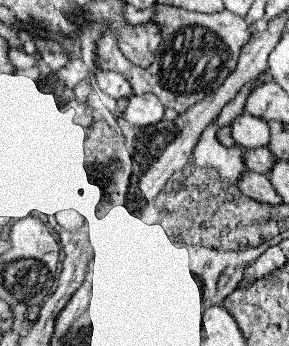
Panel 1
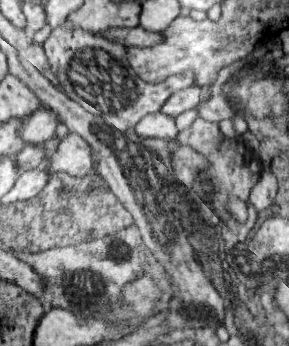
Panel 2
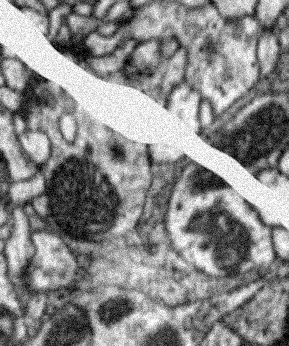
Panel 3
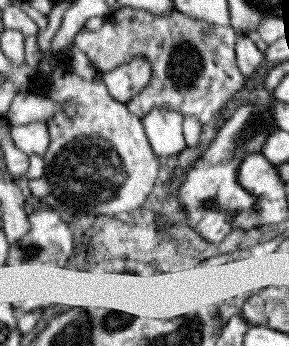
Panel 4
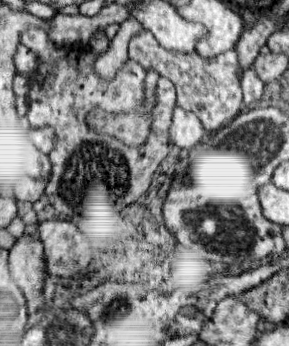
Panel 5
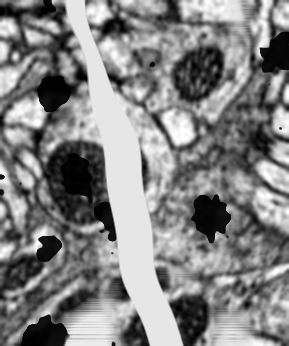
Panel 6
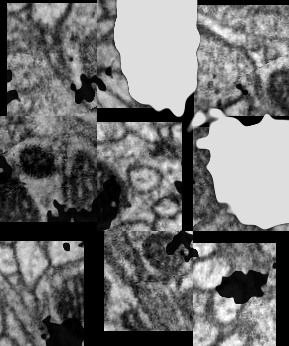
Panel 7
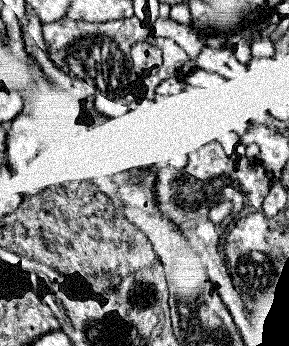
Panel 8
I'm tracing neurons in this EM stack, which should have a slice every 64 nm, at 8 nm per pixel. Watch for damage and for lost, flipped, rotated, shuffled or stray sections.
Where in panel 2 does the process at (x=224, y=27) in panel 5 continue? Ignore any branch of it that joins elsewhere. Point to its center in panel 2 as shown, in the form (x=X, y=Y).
(x=97, y=13)

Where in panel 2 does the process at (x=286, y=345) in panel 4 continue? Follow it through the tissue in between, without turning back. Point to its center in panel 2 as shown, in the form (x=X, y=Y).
(x=59, y=331)

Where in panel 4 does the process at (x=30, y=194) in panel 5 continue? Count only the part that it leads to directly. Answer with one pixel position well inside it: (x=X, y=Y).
(x=36, y=170)

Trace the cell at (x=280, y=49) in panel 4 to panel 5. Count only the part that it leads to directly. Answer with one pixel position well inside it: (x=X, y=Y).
(x=268, y=67)

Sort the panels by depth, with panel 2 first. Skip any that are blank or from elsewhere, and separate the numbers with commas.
2, 1, 8, 7, 6, 4, 3, 5

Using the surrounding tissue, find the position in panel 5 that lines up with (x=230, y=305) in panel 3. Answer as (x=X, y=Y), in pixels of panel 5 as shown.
(x=243, y=286)

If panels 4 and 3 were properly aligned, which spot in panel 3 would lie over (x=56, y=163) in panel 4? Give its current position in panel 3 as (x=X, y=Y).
(x=56, y=180)

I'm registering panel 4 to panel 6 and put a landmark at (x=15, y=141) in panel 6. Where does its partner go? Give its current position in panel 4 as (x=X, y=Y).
(x=25, y=139)

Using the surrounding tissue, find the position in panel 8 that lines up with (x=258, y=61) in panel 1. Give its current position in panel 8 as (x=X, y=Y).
(x=2, y=37)

